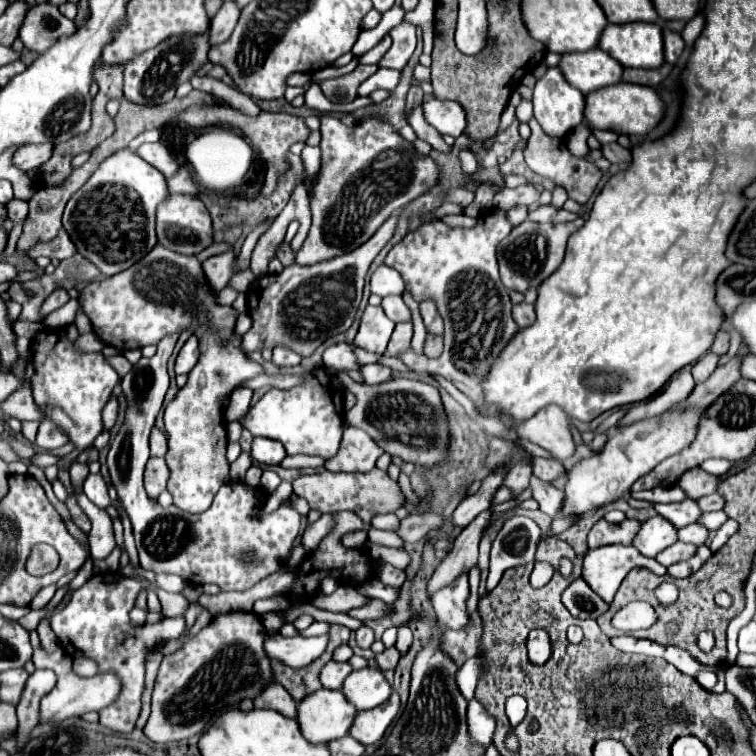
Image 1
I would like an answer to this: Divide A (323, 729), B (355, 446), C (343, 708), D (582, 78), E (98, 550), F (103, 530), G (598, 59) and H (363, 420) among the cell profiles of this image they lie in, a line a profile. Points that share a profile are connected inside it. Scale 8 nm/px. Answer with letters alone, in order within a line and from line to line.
A C
B
D G
E F
H

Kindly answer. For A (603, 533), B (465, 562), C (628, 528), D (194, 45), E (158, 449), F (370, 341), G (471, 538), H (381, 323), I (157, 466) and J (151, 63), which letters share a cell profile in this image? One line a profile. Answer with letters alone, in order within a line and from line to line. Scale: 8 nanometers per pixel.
A C
B G
D J
E
F H
I

